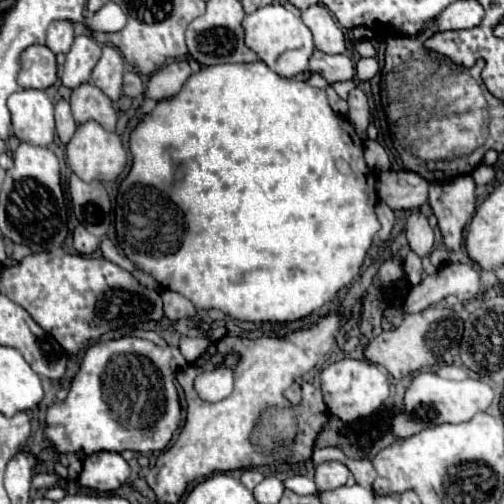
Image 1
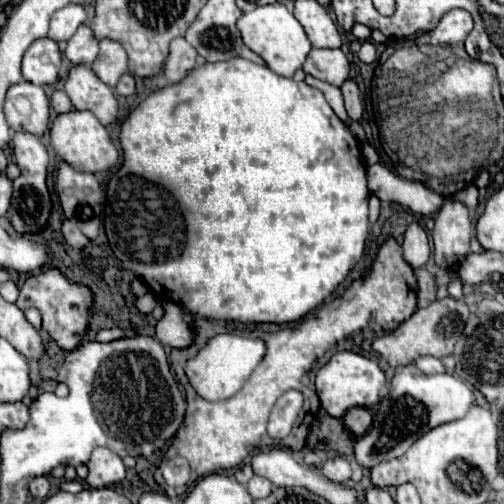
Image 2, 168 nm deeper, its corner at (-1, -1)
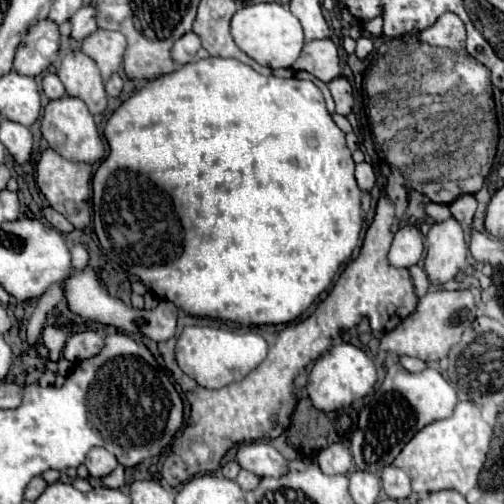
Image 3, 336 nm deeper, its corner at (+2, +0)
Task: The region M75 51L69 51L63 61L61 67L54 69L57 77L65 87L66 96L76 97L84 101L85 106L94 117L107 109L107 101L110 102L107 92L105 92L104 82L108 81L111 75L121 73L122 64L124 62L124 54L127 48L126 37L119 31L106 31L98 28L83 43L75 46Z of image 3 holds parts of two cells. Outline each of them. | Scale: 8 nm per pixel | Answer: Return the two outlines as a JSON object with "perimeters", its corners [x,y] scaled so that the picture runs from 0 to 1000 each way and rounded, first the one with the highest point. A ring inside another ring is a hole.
{"perimeters":[[[[194,56],[155,93],[192,127],[206,163],[214,161],[220,149],[240,145],[252,79],[236,62]]],[[[155,91],[147,95],[149,101],[137,101],[125,113],[121,133],[109,133],[107,141],[129,173],[131,190],[161,196],[177,222],[196,234],[212,216],[212,200],[218,202],[208,183],[206,159],[185,117],[165,107]]]]}

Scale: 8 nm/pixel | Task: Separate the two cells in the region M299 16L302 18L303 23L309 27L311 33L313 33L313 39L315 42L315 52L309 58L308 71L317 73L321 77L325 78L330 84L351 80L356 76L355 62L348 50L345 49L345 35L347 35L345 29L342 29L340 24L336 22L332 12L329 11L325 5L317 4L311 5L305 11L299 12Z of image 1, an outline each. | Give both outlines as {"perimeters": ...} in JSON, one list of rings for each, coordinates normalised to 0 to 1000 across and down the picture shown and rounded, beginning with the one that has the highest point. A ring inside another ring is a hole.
{"perimeters":[[[[617,10],[605,22],[593,24],[593,32],[621,65],[627,99],[653,109],[690,105],[681,69],[688,65],[645,10]]],[[[625,99],[613,115],[611,141],[637,149],[655,167],[696,159],[706,151],[704,123],[692,105],[653,109]]]]}

